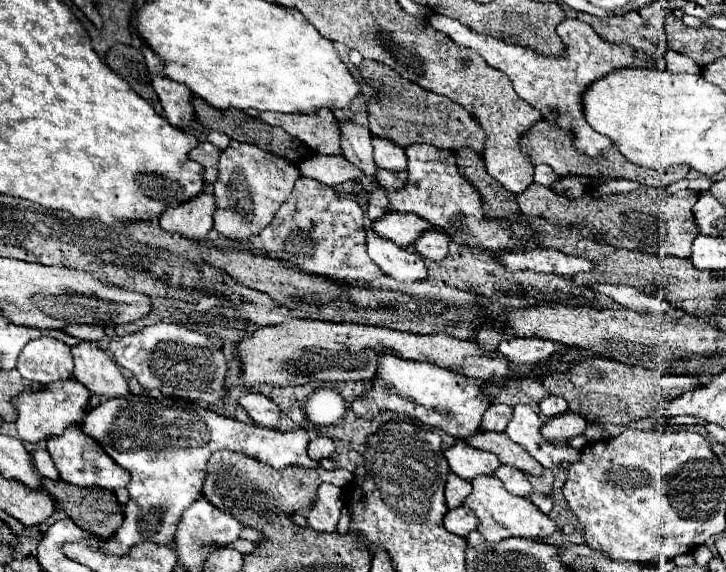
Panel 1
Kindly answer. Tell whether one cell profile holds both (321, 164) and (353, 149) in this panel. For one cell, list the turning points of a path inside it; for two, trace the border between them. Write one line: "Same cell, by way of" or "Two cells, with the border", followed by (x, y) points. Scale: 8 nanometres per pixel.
Two cells, with the border (341, 155), (349, 163), (362, 169), (369, 179), (376, 182)

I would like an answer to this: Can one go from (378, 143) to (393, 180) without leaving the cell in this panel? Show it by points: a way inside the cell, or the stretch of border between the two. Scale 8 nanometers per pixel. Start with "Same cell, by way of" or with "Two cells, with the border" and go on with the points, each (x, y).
Two cells, with the border (376, 166), (393, 171), (406, 170)

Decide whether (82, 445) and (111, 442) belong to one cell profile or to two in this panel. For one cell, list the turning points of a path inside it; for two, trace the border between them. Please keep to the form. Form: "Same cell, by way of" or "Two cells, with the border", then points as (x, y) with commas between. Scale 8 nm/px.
Two cells, with the border (80, 424), (81, 431), (85, 435), (97, 441), (103, 448), (103, 451), (117, 465), (124, 467), (131, 474), (131, 480), (128, 482), (127, 488)

